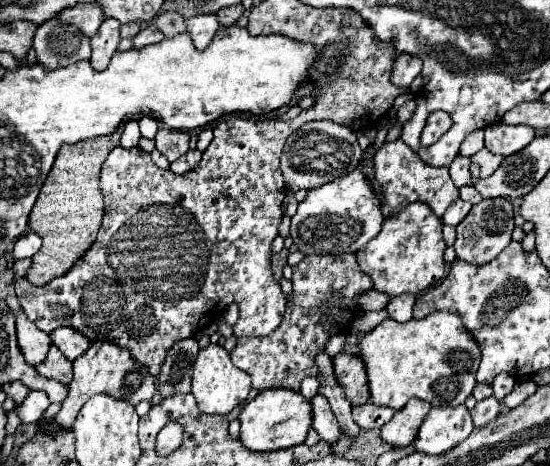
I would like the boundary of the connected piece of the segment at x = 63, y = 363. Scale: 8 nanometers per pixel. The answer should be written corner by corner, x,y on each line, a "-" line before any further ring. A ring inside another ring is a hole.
50,346
46,360
36,366
36,372
60,384
68,384
72,380
72,364
64,358
64,354
60,354
60,350
56,350
56,346

